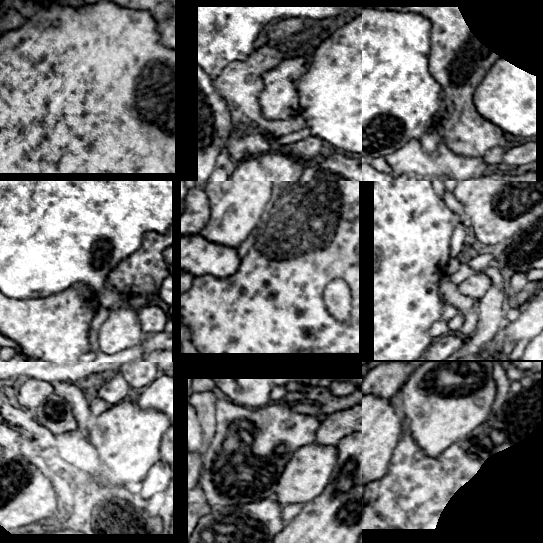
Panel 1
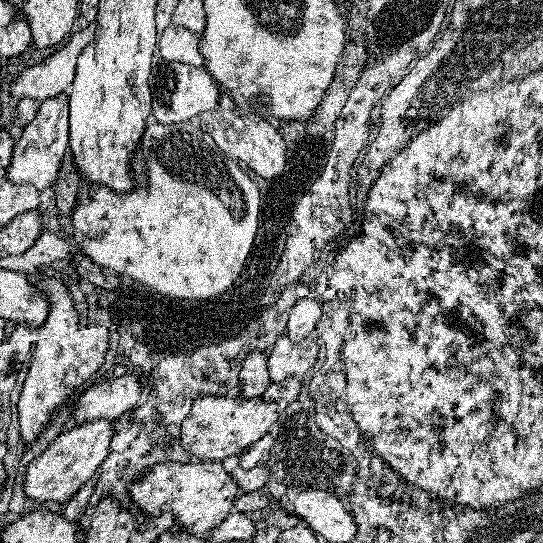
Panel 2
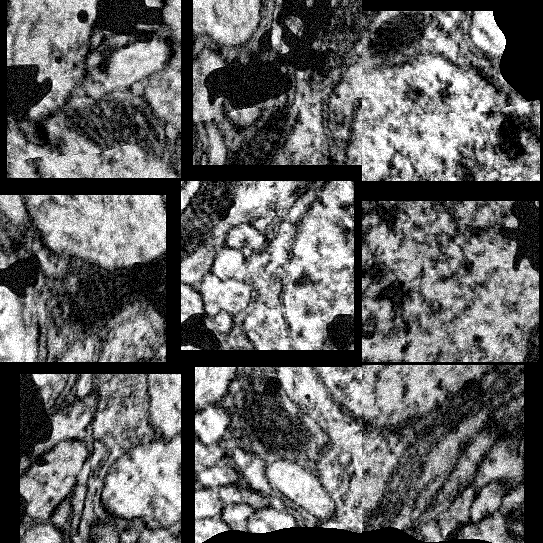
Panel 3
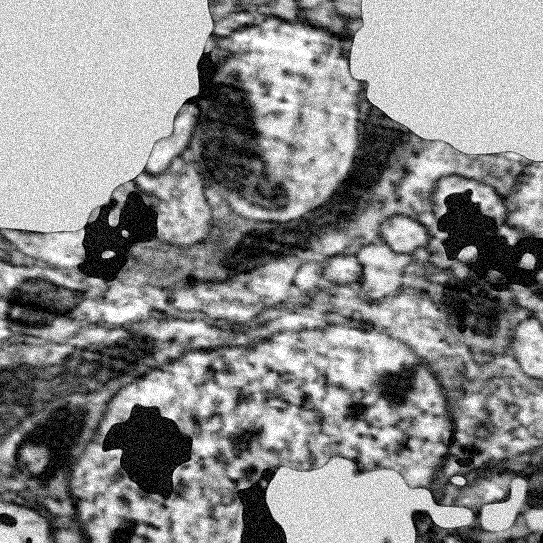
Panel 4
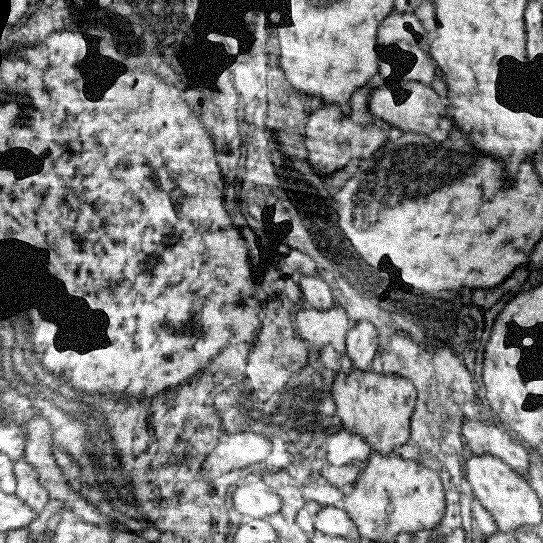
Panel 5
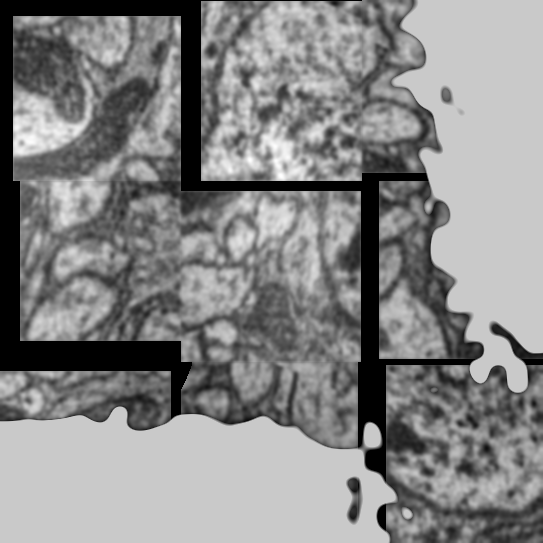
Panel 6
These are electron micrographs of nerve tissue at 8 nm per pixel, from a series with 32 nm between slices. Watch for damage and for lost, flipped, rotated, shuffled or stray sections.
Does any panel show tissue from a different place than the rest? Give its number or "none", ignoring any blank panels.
1

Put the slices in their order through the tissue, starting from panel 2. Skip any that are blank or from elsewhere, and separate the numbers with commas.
2, 3, 5, 6, 4

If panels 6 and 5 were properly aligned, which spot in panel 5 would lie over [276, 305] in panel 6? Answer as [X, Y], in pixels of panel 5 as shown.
[293, 405]

